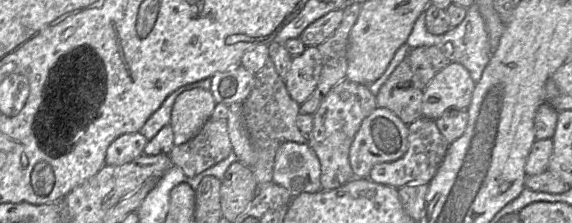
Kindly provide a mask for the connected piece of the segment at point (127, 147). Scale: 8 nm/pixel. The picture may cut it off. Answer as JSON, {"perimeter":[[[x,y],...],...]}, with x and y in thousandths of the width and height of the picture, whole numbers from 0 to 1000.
{"perimeter":[[[245,592],[220,596],[205,614],[185,677],[184,735],[206,744],[238,713],[252,691],[259,623]]]}

